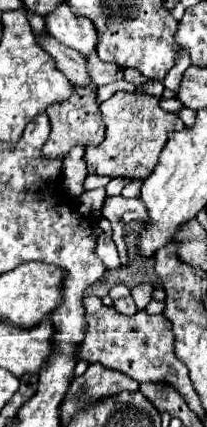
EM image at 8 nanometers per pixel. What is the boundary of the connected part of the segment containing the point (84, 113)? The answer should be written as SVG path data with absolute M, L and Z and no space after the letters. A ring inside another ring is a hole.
M73 85L73 87L75 87L75 93L67 101L61 101L59 105L51 105L51 109L47 109L47 115L51 119L51 135L49 135L47 143L43 145L45 157L65 159L67 153L71 151L71 147L75 147L75 145L87 147L89 143L99 145L103 141L105 125L103 125L101 111L99 111L97 91L95 89L79 89L77 85Z

